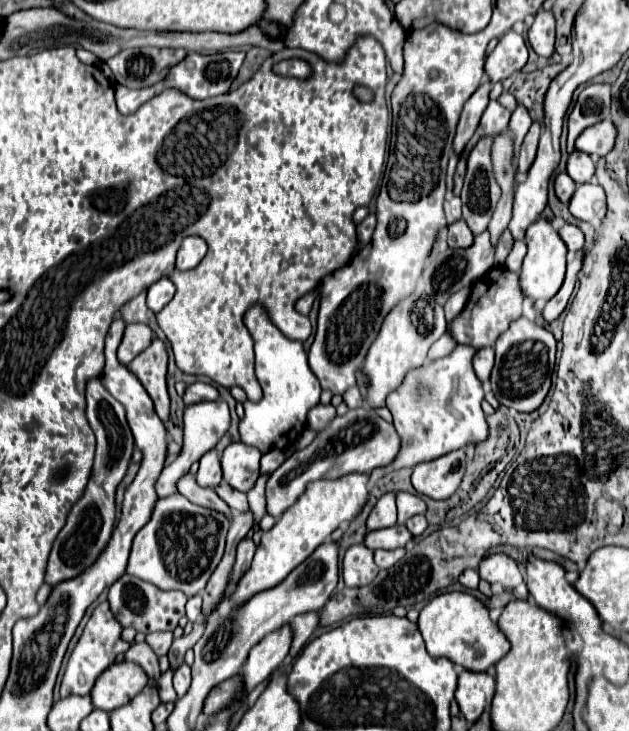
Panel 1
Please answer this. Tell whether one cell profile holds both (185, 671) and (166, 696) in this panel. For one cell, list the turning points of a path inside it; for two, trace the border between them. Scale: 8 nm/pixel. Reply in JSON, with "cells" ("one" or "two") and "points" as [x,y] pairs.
{"cells":"two","points":[[174,673],[172,681],[178,698]]}

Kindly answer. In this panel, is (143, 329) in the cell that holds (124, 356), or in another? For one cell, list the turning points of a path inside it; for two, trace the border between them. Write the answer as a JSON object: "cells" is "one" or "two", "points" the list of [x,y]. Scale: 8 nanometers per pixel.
{"cells":"one","points":[[123,347]]}

